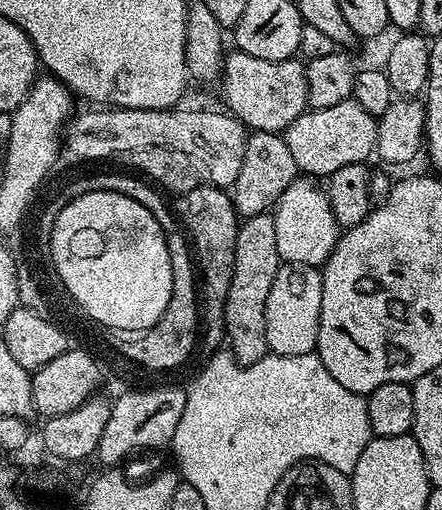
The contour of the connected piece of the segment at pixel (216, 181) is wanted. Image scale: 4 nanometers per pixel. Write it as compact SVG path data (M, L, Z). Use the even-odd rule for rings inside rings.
M101 107L100 112L84 112L73 115L66 125L62 144L76 160L104 160L107 156L123 157L127 152L146 147L173 147L188 155L195 162L208 167L206 180L218 188L227 189L242 170L242 158L250 135L235 116L221 112L180 112L155 108Z

